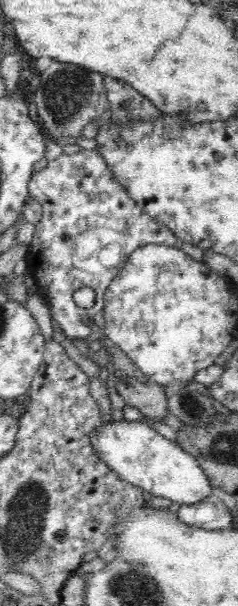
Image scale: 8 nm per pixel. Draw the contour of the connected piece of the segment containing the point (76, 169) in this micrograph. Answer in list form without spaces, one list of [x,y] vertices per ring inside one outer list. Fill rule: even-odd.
[[[81,148],[72,155],[60,154],[60,157],[49,161],[43,170],[34,173],[29,188],[33,199],[43,207],[43,218],[35,225],[33,241],[28,246],[26,273],[33,278],[36,292],[49,305],[56,329],[62,330],[68,339],[84,339],[96,332],[92,324],[86,325],[86,321],[92,321],[97,313],[103,311],[105,290],[123,266],[120,264],[112,267],[98,277],[72,275],[72,271],[76,269],[72,261],[76,235],[98,227],[110,227],[126,235],[126,259],[142,245],[160,243],[182,249],[196,261],[204,260],[204,250],[178,240],[168,228],[146,215],[146,212],[130,199],[120,184],[112,178],[108,166],[95,149]],[[83,287],[91,287],[96,292],[96,303],[89,309],[78,307],[72,298],[74,293]]]

